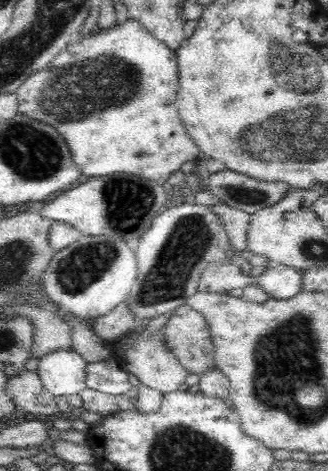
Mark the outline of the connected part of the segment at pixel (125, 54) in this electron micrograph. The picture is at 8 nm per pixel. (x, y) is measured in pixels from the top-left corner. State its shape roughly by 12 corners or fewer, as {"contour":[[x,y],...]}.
{"contour":[[139,21],[16,90],[85,176],[163,185],[201,158],[175,51]]}

